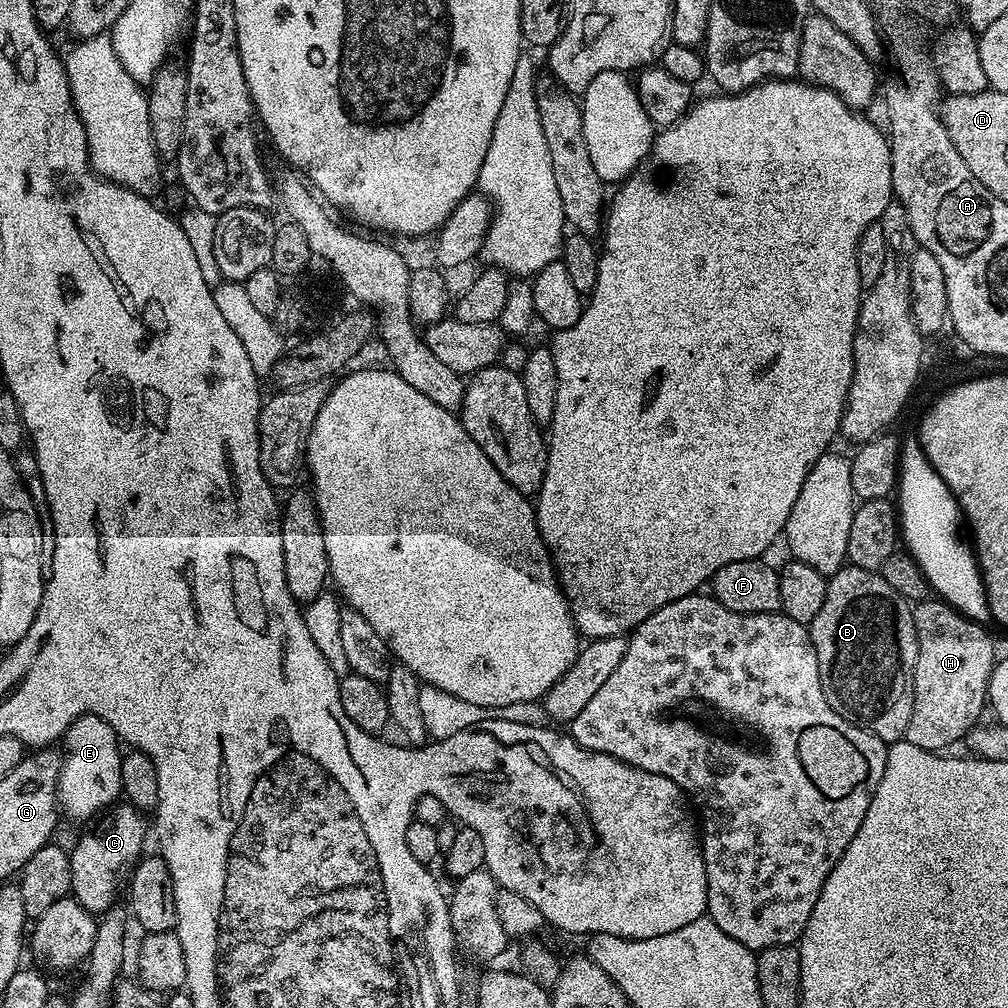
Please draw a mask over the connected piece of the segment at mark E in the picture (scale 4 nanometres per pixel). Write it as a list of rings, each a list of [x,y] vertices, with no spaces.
[[[79,716],[64,733],[63,744],[56,803],[59,811],[63,815],[65,812],[70,819],[91,821],[121,799],[122,741],[109,724],[102,722],[102,718]]]

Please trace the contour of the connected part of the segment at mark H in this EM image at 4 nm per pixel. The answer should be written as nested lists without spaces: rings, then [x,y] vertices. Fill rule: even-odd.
[[[940,598],[917,603],[912,617],[918,658],[913,668],[914,702],[904,739],[927,752],[943,753],[977,727],[980,711],[986,708],[988,679],[996,666],[998,651],[983,623],[969,620]]]

